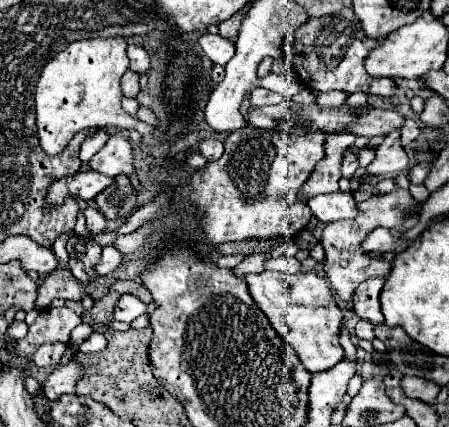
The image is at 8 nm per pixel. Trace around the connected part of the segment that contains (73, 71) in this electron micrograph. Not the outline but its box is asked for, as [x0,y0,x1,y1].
[36,37,154,155]

